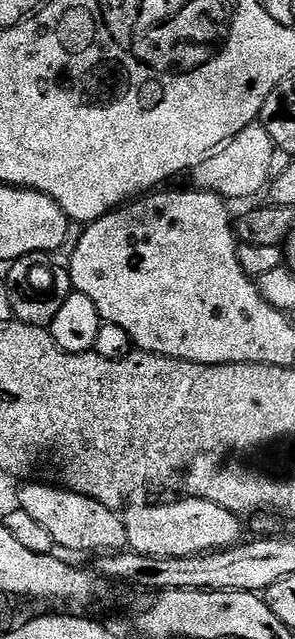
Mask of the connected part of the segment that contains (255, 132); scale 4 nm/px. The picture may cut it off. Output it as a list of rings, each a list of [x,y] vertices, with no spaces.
[[[261,121],[253,122],[248,128],[218,147],[213,154],[209,154],[199,166],[194,167],[192,177],[193,185],[200,190],[207,190],[220,197],[233,200],[233,198],[250,198],[267,189],[271,181],[270,165],[272,152],[276,149],[272,136],[262,127]]]

